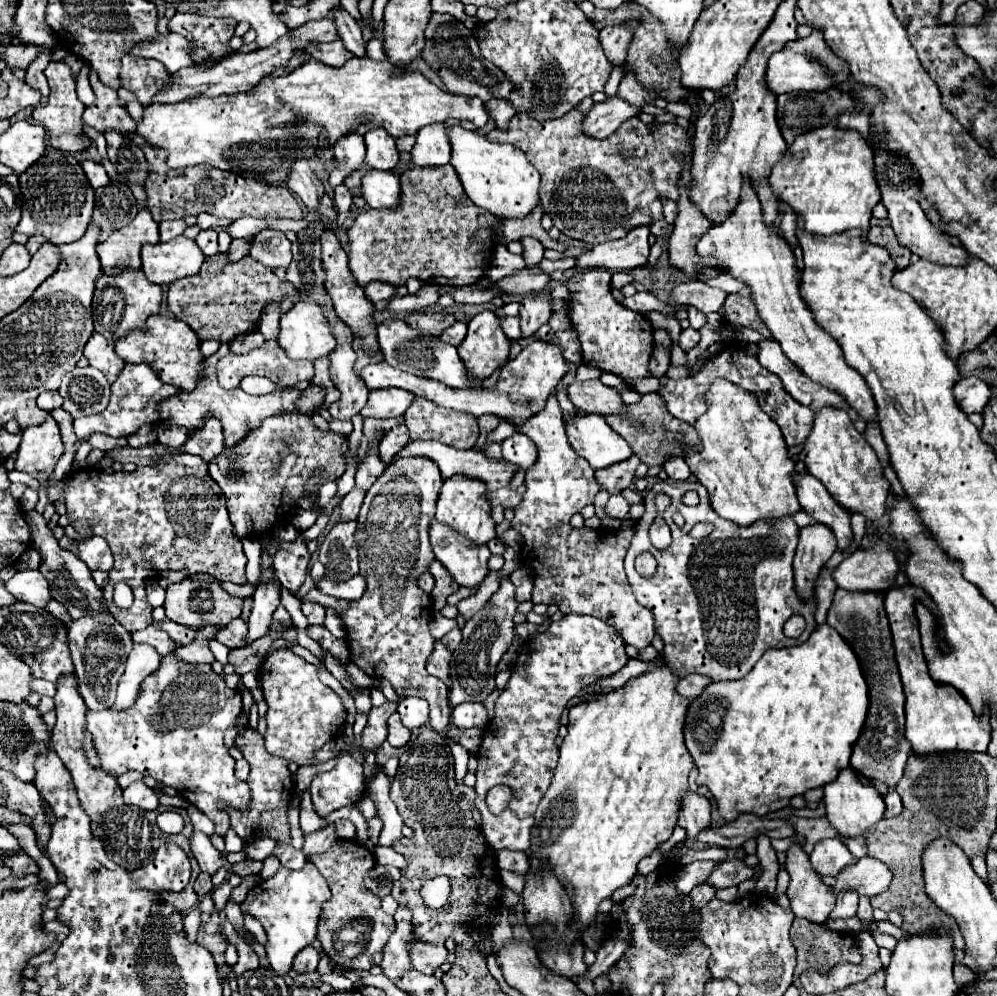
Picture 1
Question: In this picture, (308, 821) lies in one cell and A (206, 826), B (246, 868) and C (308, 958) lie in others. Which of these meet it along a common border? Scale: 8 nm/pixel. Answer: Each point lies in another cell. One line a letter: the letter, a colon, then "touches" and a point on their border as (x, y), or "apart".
A: apart
B: apart
C: apart

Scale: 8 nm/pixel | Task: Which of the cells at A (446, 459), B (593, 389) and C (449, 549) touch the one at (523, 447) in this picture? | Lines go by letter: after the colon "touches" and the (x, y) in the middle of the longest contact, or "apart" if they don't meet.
A: touches (511, 463)
B: apart
C: apart

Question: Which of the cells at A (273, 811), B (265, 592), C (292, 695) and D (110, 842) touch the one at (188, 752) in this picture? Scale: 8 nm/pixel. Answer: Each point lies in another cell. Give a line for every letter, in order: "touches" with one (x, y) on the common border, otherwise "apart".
A: touches (249, 799)
B: apart
C: apart
D: touches (95, 749)

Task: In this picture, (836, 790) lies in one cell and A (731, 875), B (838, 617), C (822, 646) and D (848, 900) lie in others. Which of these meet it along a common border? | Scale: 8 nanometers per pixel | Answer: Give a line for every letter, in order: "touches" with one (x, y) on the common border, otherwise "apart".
A: apart
B: touches (854, 768)
C: touches (837, 775)
D: apart

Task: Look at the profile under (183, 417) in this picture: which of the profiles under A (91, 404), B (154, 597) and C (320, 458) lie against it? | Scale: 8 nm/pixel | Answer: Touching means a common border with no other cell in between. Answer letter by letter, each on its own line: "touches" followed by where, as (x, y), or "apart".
A: apart
B: apart
C: touches (259, 426)

